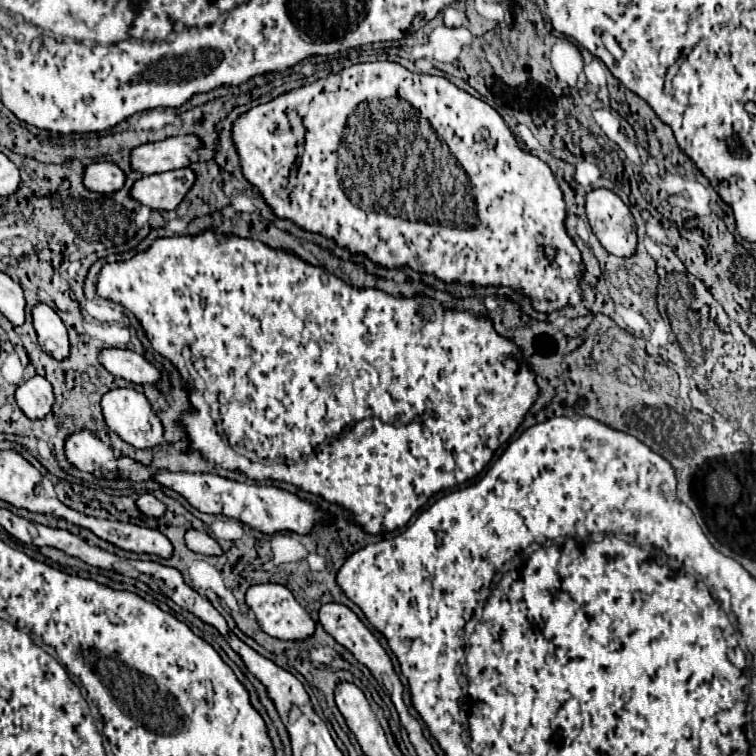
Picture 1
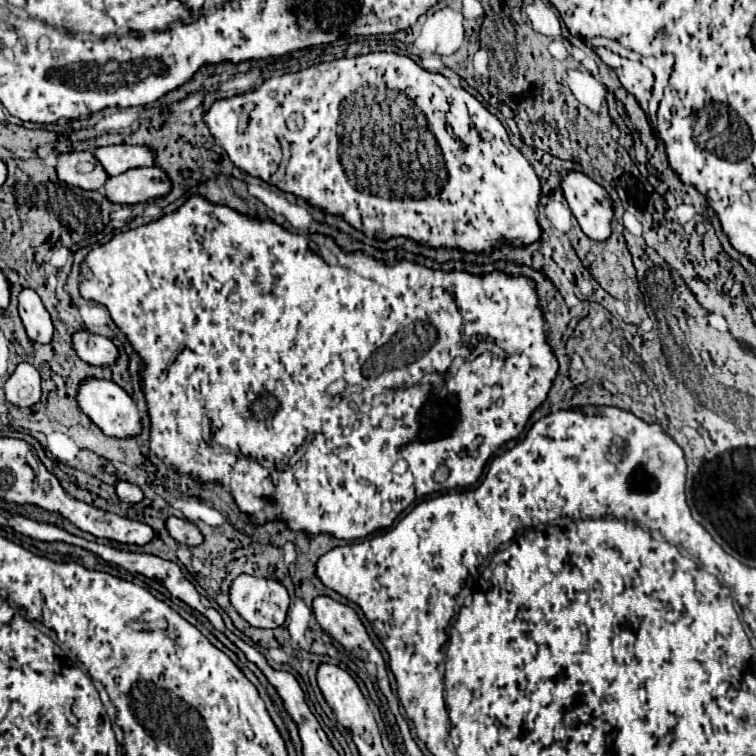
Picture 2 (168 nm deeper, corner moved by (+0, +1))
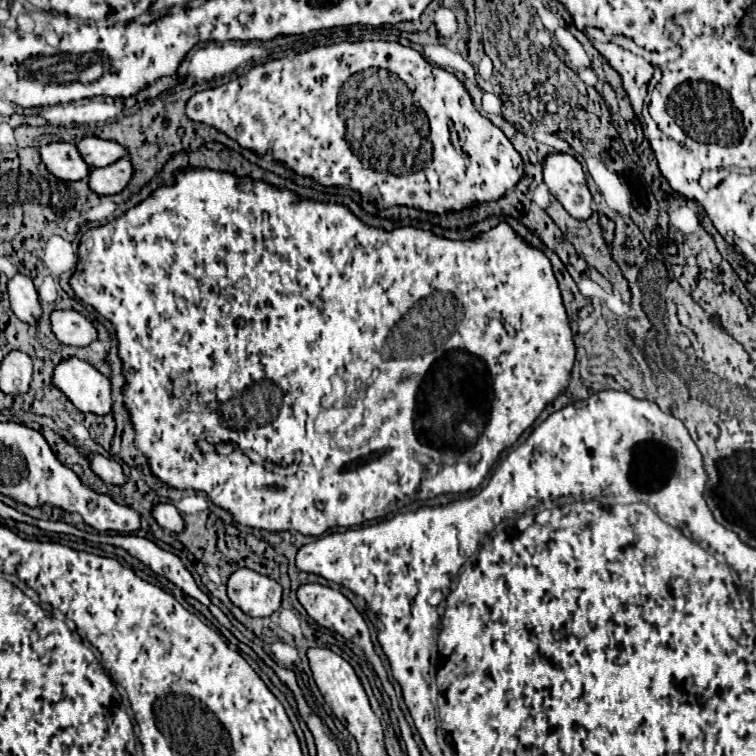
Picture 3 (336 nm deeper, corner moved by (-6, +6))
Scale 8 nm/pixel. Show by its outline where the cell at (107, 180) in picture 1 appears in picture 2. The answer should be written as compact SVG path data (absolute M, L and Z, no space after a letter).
M92 152L62 154L58 156L56 170L60 180L82 190L100 190L108 180L106 170L102 168L102 164L98 164L98 160L94 160Z

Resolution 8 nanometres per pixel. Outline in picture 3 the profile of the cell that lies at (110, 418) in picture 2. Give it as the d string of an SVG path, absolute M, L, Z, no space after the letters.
M76 357L58 361L54 367L52 385L60 389L82 413L106 415L112 411L110 381L86 361Z

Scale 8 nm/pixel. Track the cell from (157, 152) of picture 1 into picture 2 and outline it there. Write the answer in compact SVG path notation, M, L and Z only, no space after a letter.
M106 146L96 148L94 156L104 166L108 176L118 176L130 168L144 168L156 164L156 152L148 146Z

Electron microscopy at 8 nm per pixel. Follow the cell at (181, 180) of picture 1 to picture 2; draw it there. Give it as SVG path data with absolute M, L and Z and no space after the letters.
M160 166L132 168L120 176L108 178L106 196L114 204L140 204L154 198L166 198L172 192L172 180Z

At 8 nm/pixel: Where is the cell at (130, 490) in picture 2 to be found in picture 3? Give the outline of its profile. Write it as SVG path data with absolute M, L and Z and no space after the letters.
M88 453L88 463L90 469L104 481L104 483L112 483L112 485L122 485L126 481L120 463L116 463L114 459L106 459L98 453Z

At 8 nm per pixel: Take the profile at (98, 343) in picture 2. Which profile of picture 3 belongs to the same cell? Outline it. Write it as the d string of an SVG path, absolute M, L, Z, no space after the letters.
M56 309L50 313L52 333L64 345L86 347L96 339L94 325L74 309Z

